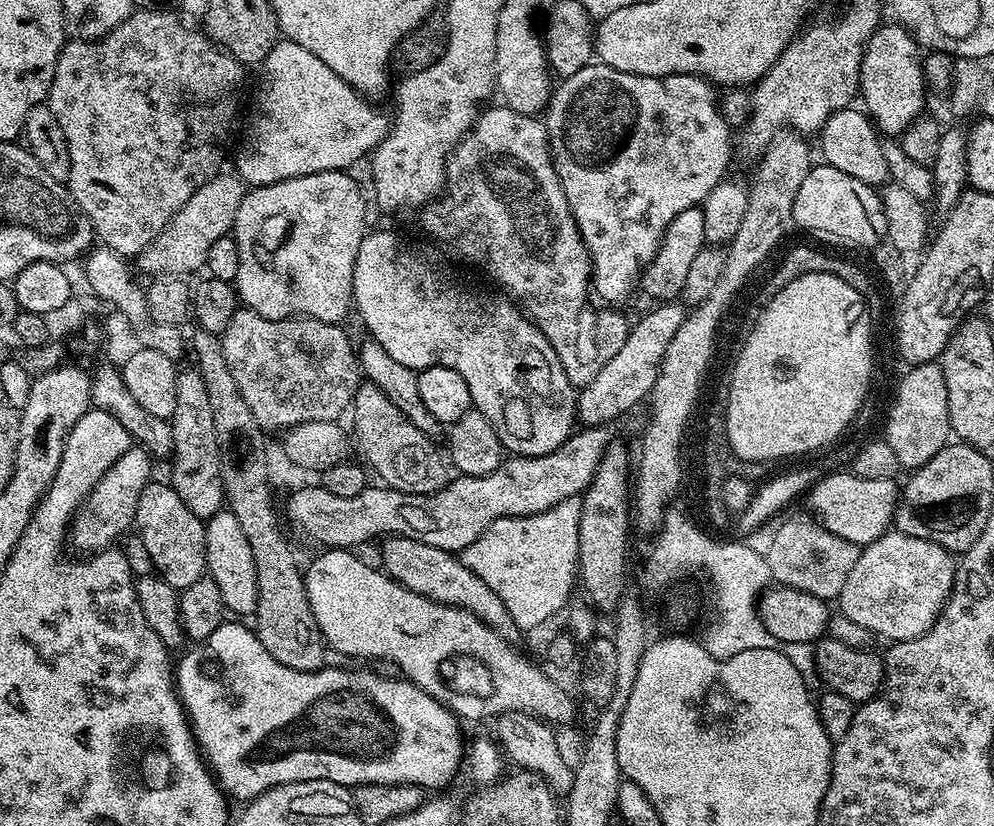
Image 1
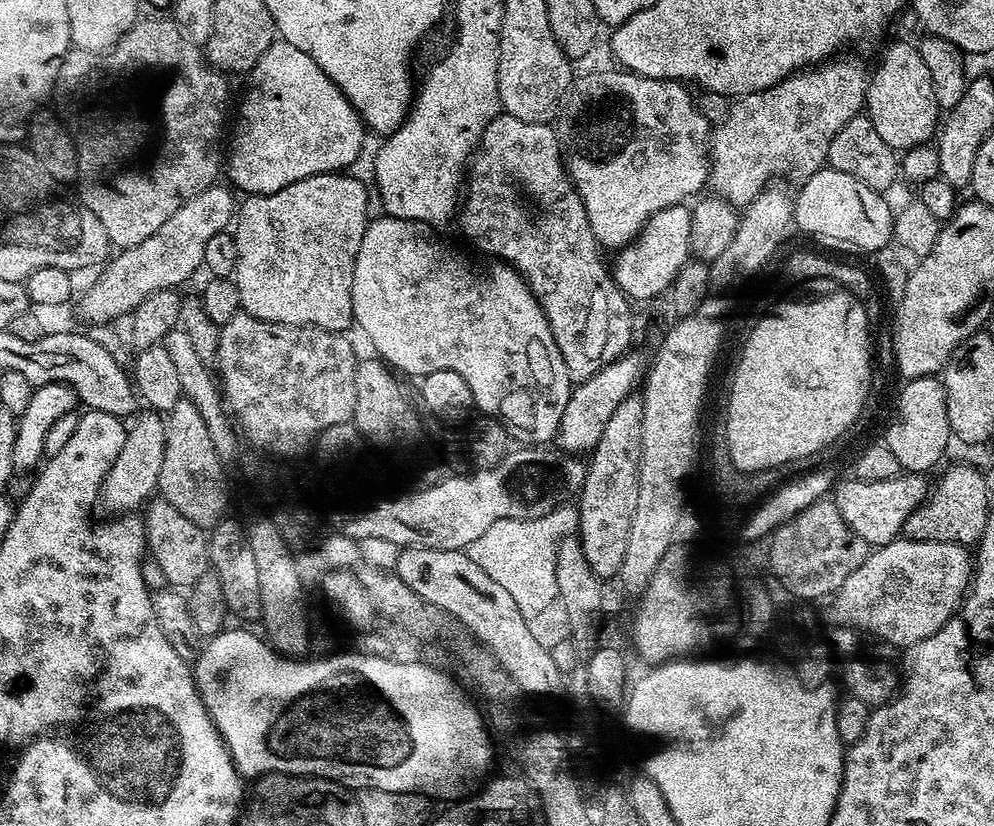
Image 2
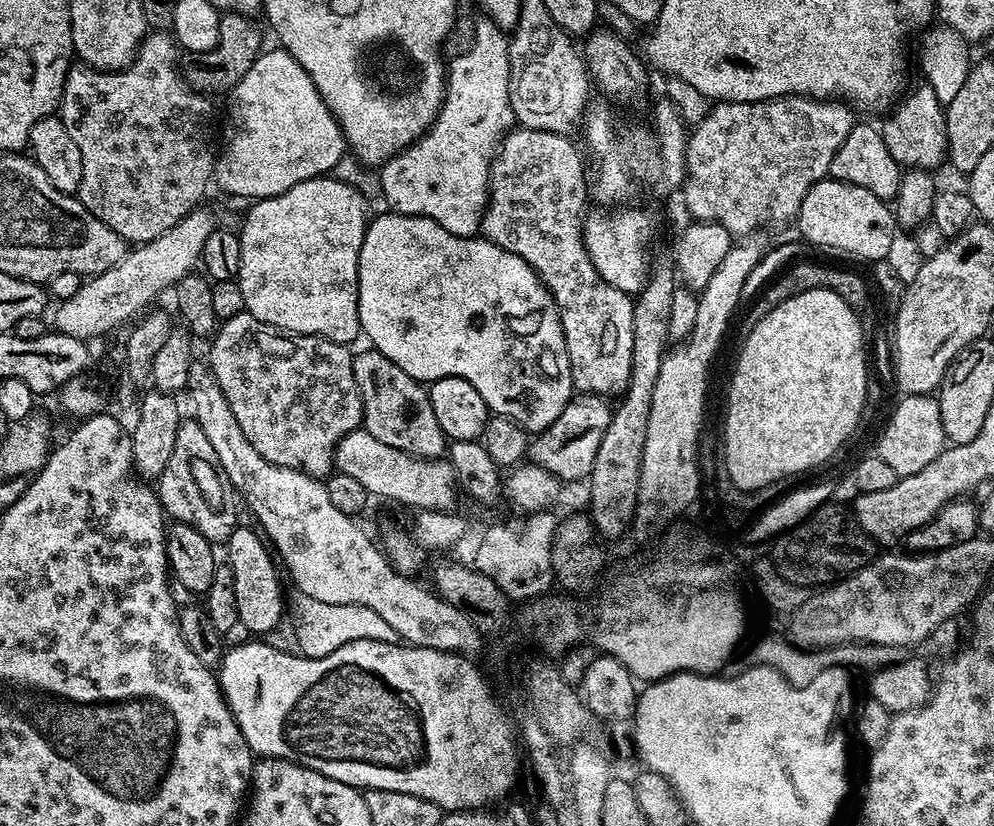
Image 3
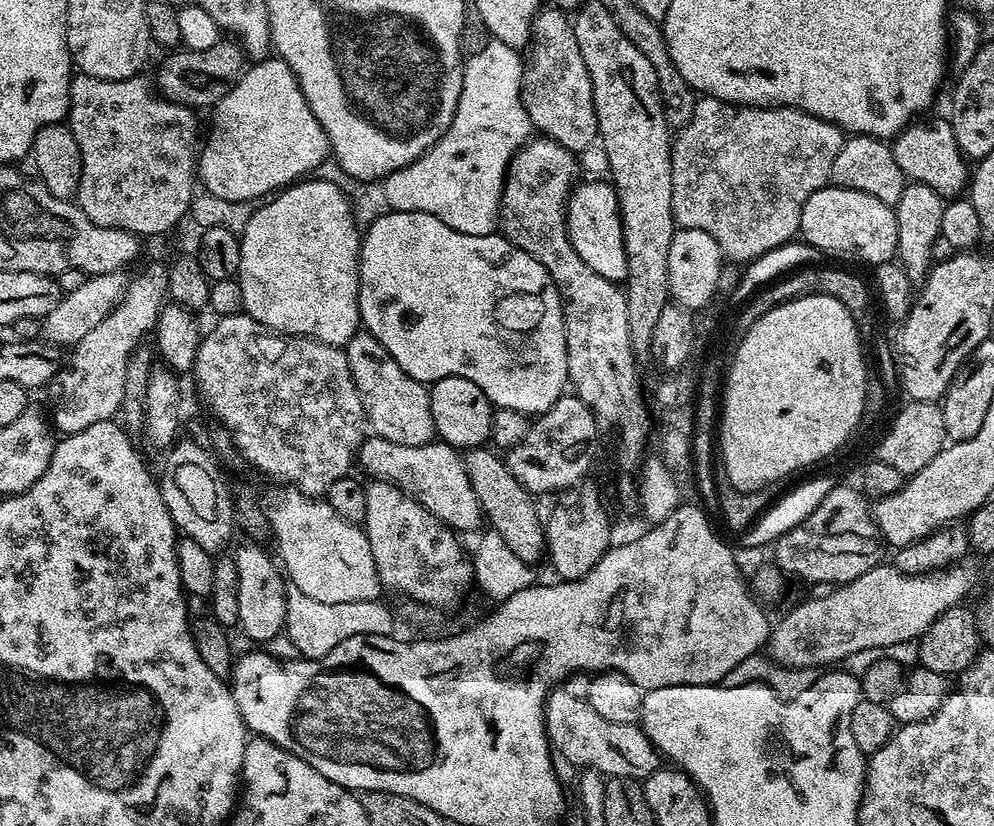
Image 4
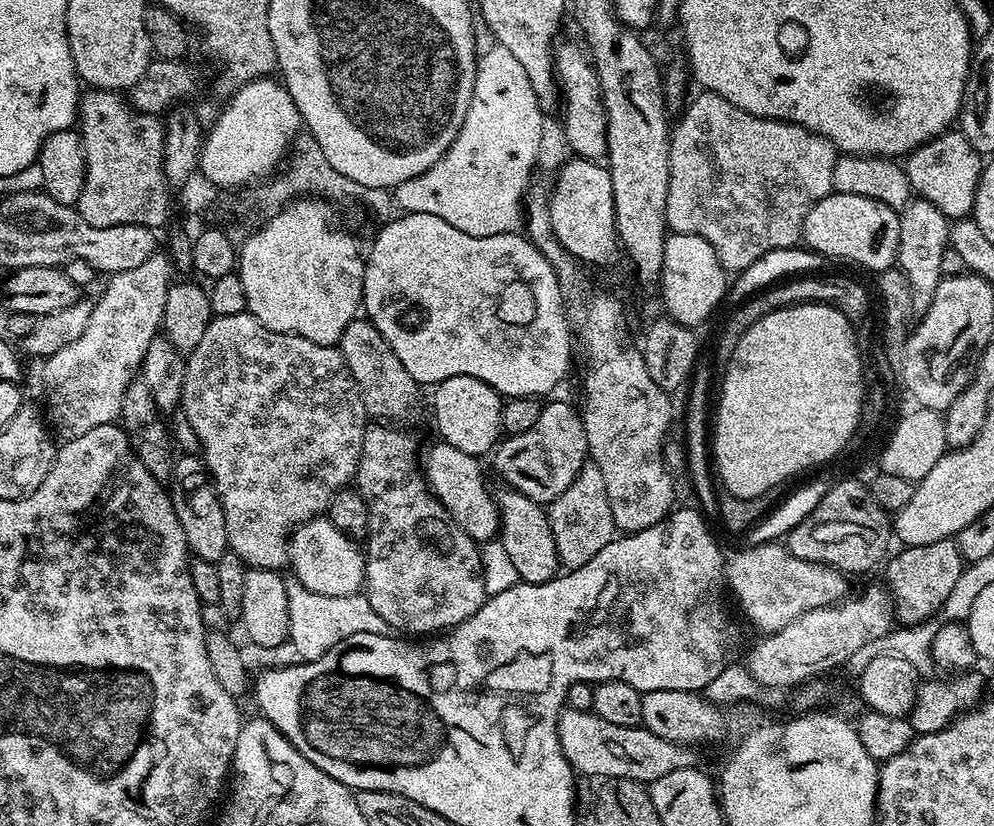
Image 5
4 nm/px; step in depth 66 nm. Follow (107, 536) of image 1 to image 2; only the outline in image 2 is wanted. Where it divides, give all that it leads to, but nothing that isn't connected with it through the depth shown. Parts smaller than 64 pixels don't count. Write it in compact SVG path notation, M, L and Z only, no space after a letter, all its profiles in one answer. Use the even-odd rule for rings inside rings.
M155 410L142 412L131 421L133 424L126 431L126 442L122 442L122 450L100 487L96 502L99 511L105 512L105 517L115 518L135 513L136 507L140 503L143 505L159 489L162 458L166 454L166 420Z

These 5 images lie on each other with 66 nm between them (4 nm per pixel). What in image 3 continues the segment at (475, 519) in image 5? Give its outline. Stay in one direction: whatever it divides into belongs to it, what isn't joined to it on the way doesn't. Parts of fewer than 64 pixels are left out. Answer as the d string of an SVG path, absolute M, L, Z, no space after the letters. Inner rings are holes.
M363 426L337 442L334 468L341 476L355 478L368 491L369 497L397 500L411 510L447 512L455 505L452 503L458 495L455 472L447 459L428 460L425 456L411 456L409 452L386 446L386 442L378 442L378 438L374 438L374 434L370 434Z

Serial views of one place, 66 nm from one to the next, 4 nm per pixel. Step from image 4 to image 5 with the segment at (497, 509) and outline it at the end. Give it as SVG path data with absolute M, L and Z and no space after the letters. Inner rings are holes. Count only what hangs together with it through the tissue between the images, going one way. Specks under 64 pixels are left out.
M504 486L501 489L501 492L495 493L496 506L500 510L498 539L501 546L510 557L510 562L514 562L514 570L518 570L523 583L550 582L561 571L562 565L545 505L526 498L526 494L513 488Z

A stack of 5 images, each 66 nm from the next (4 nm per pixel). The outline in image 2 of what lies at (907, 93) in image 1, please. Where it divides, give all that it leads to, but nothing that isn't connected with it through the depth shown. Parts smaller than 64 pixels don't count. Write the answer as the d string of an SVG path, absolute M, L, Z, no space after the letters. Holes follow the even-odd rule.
M896 40L880 56L876 69L871 69L864 89L864 106L870 122L874 122L874 130L878 130L882 142L897 150L918 148L929 143L937 135L938 125L942 120L942 109L934 94L934 82L931 80L929 67L922 60L922 54L915 43L907 44L904 40Z

